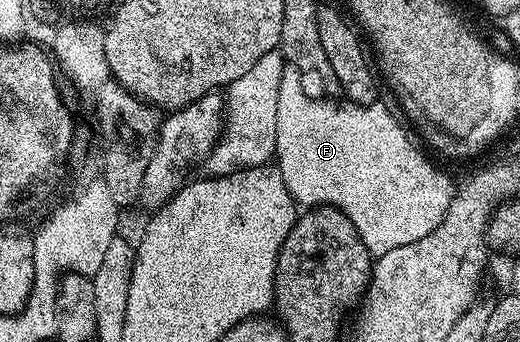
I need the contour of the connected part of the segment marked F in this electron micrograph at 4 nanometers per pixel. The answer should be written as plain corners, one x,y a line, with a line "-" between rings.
287,66
278,91
276,150
273,157
296,205
330,206
344,212
353,222
359,239
372,254
382,254
425,238
441,222
449,206
453,195
450,178
438,172
411,145
406,130
399,125
398,118
390,112
388,105
343,102
338,108
334,99
314,100
303,89
303,84
305,80
301,73

